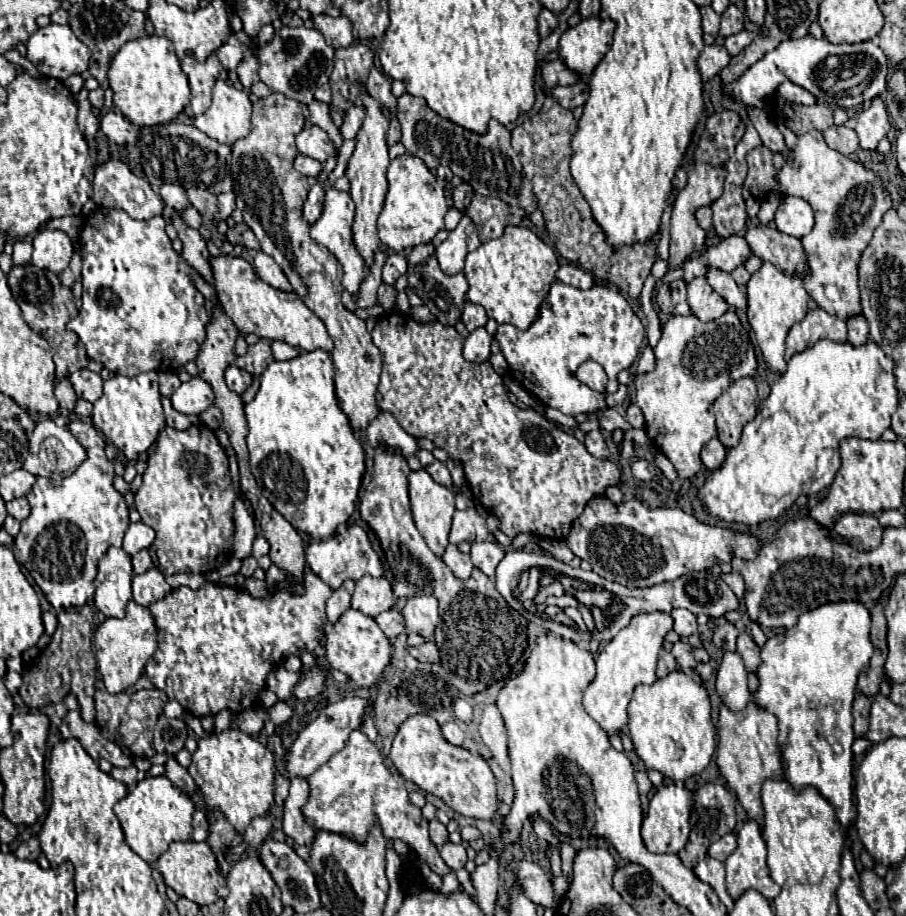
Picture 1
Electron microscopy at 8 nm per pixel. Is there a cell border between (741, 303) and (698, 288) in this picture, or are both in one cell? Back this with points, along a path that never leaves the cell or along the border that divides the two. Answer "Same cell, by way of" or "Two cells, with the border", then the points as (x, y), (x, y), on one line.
Two cells, with the border (706, 276), (709, 285), (727, 301), (730, 308)

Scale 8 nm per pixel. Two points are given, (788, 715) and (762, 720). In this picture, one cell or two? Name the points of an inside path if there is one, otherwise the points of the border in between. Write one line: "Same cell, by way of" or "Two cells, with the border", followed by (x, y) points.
Two cells, with the border (753, 699), (759, 707), (762, 707), (765, 711), (770, 711), (778, 719), (777, 745), (781, 752), (784, 778)

